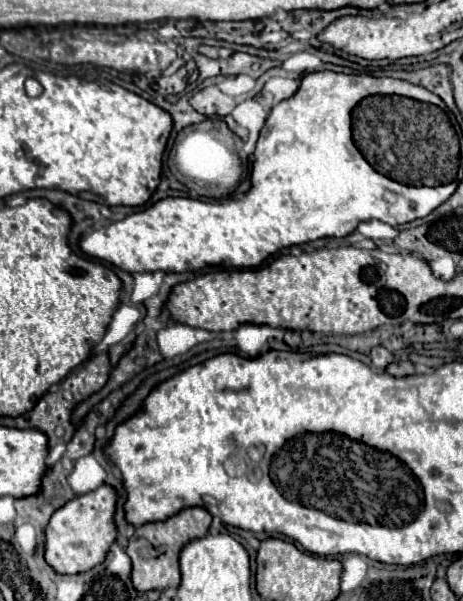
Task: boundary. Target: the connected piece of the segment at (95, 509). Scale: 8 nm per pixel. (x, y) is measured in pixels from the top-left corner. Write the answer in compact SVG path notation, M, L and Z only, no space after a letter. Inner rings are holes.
M105 484L93 492L73 498L63 508L59 508L51 516L51 522L45 528L45 534L47 534L45 560L59 574L77 574L101 564L111 544L117 538L115 506L117 506L117 492L113 486Z

